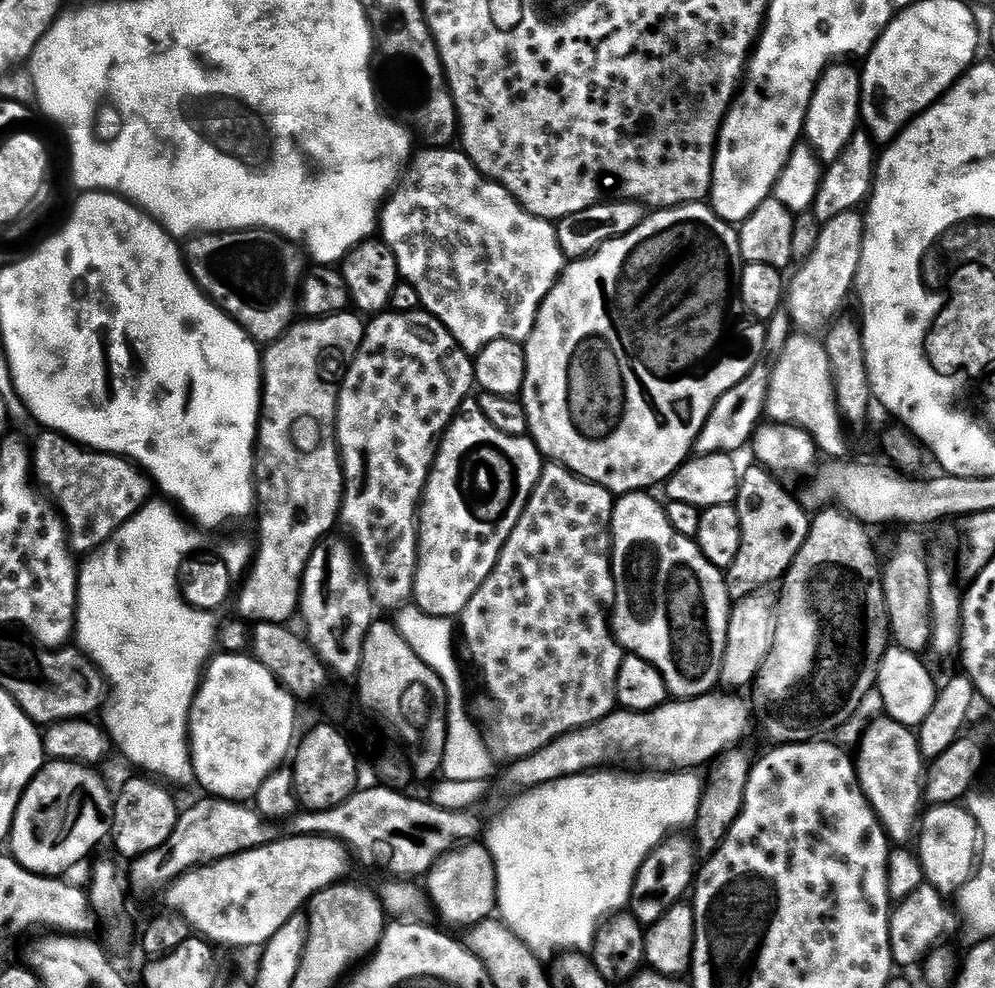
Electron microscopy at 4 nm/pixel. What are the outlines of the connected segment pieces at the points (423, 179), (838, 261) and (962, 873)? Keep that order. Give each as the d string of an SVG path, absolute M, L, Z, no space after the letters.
M432 146L430 148L429 152L422 156L417 155L411 161L410 171L407 173L406 179L384 201L378 225L379 235L384 243L390 246L390 250L394 254L403 283L409 284L416 291L416 296L420 299L419 307L434 318L438 318L438 322L442 322L442 326L446 326L446 330L450 330L450 334L458 342L458 346L463 352L475 354L482 351L486 346L490 346L490 342L495 340L519 340L523 342L534 330L534 322L538 318L538 310L542 306L546 294L550 294L550 290L556 285L566 267L564 255L558 246L556 225L551 220L543 220L530 214L499 182L485 178L472 165L470 158L464 151L457 150L452 146Z
M859 211L838 214L838 218L823 221L812 253L803 257L801 264L804 265L791 273L793 276L786 284L786 311L801 333L823 333L841 315L840 307L856 283L863 241L864 216Z
M960 804L931 805L921 817L916 838L916 853L925 881L945 896L959 893L975 871L978 829L971 812Z

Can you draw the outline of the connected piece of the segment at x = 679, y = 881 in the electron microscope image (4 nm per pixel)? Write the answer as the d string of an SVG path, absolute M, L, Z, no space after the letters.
M684 834L669 836L648 855L646 862L642 862L632 887L627 911L632 913L633 919L639 924L650 926L654 922L658 922L658 918L662 918L662 914L666 914L666 910L681 903L689 895L697 870L698 862L693 841Z

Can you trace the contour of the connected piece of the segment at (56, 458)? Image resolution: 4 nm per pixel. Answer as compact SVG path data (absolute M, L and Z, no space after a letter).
M41 431L30 452L34 480L60 503L59 515L66 525L66 539L73 553L91 554L117 532L144 504L149 503L150 480L123 456L93 452L69 440L61 432Z

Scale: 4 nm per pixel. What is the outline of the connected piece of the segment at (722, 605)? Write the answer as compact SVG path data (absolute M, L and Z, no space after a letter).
M647 491L625 492L613 503L610 559L616 583L610 627L617 644L625 653L653 664L676 700L693 700L713 691L720 684L722 654L726 654L726 634L734 603L728 595L725 573L704 557L693 537L678 534L670 526L665 505Z

